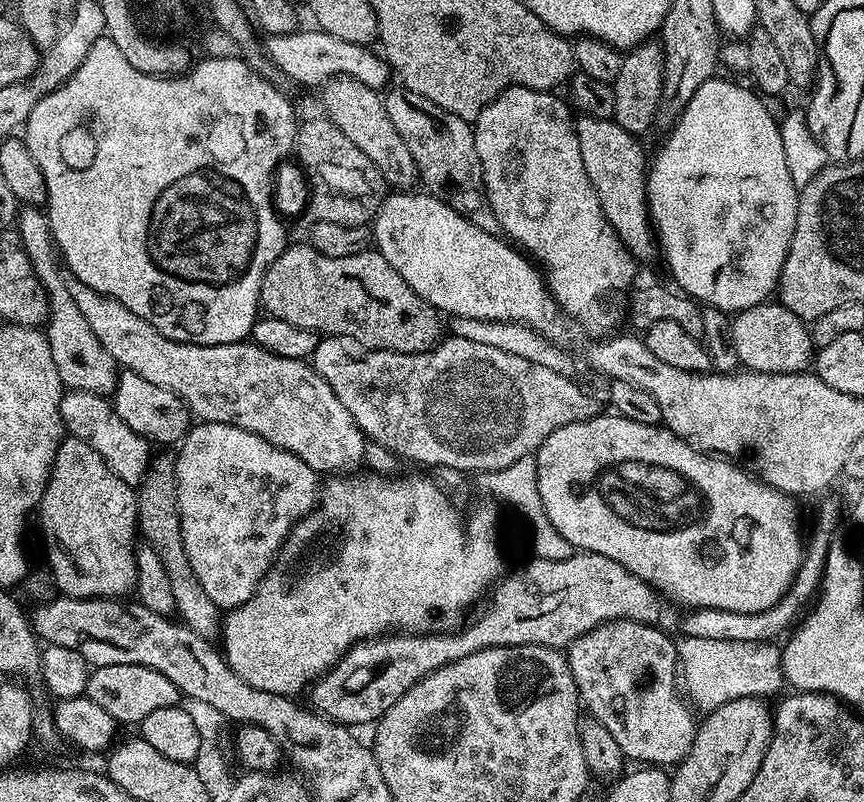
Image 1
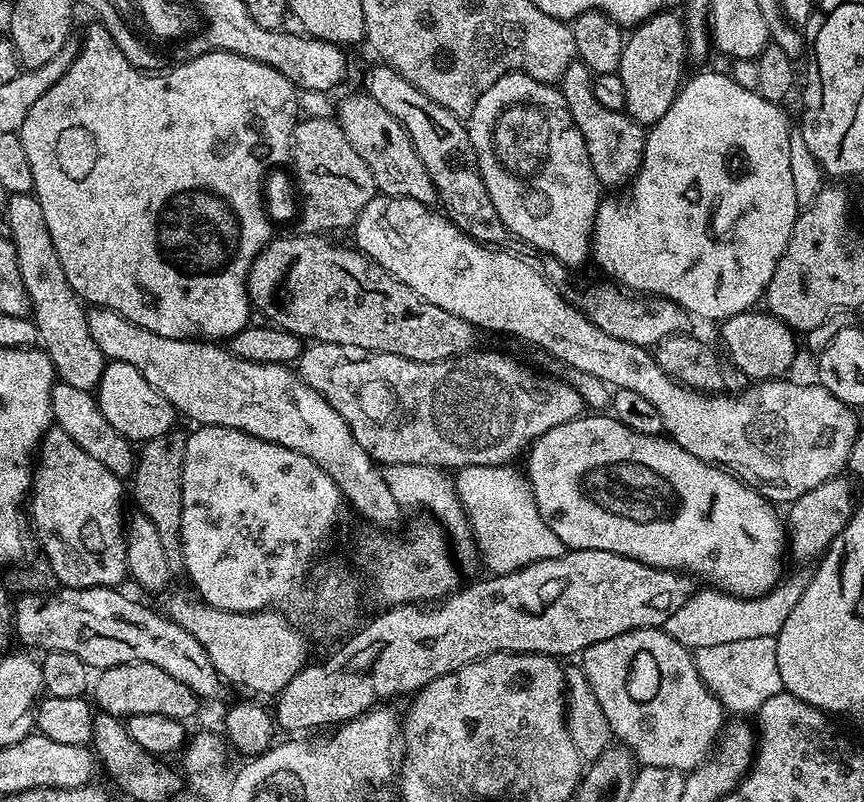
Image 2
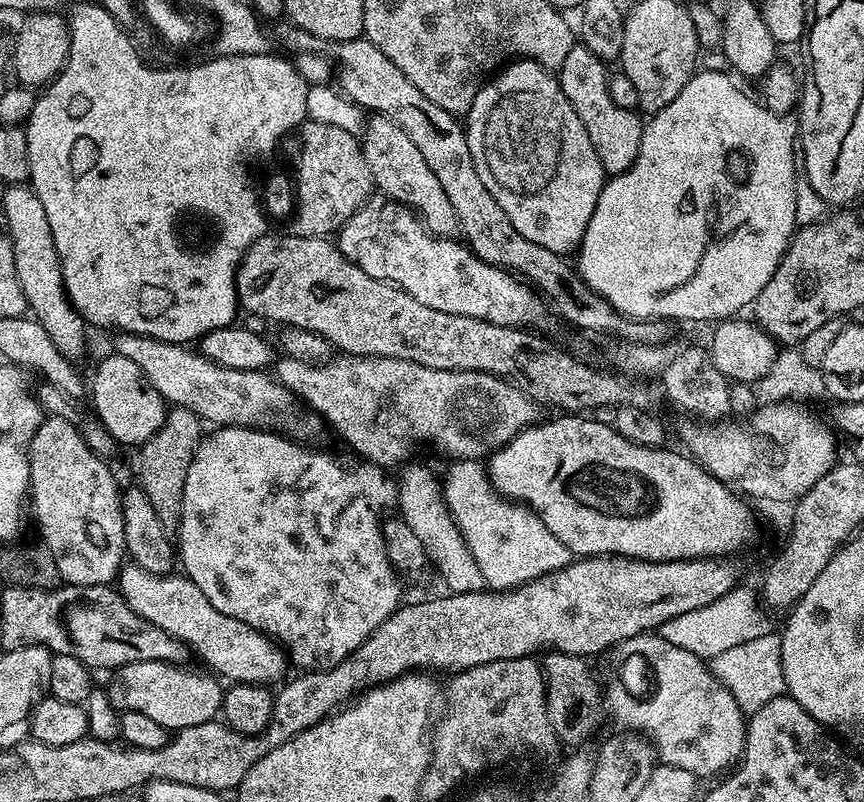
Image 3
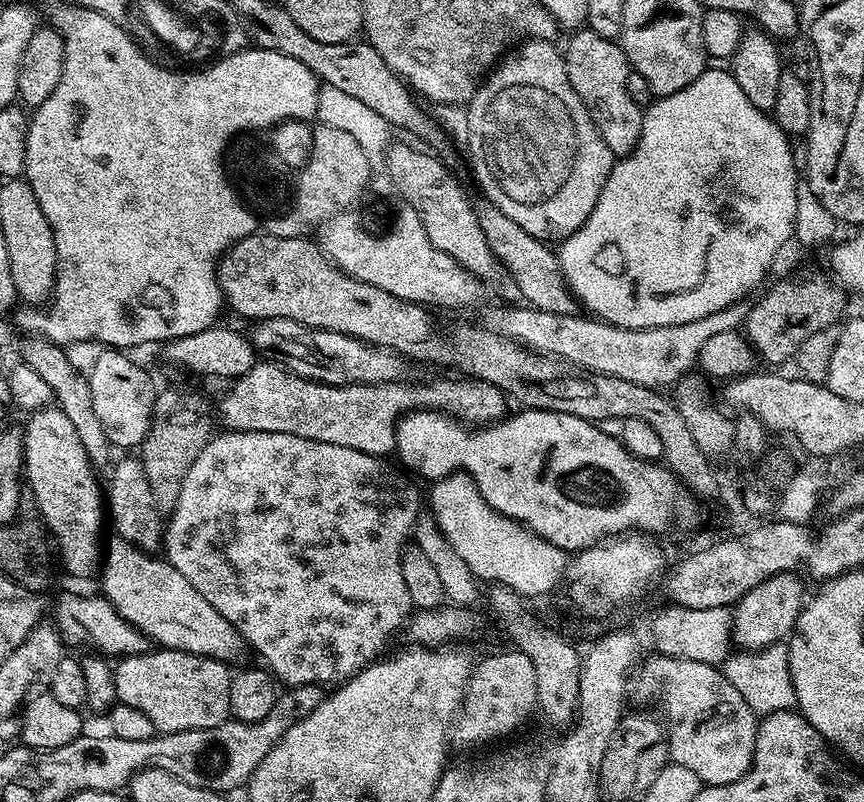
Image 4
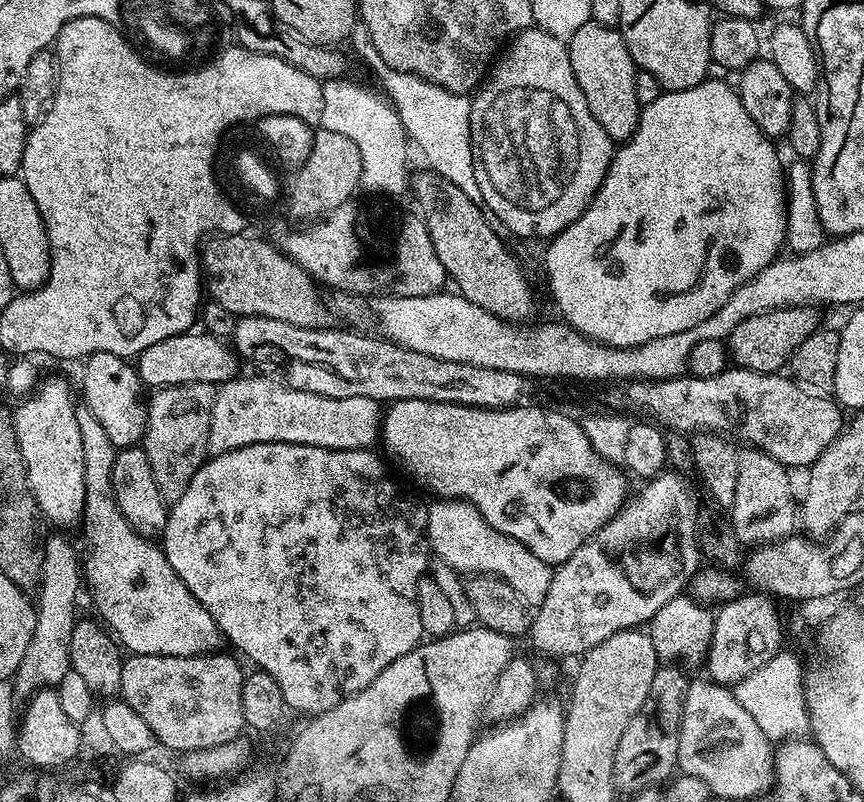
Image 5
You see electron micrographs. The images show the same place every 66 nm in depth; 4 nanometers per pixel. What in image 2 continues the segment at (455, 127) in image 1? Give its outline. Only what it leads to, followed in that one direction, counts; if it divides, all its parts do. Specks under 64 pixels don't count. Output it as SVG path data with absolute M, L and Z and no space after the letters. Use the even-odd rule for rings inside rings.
M377 65L367 72L363 87L405 128L430 176L430 182L434 182L439 203L444 203L442 208L448 219L480 244L503 245L503 240L509 239L510 233L502 218L498 218L498 210L494 210L494 202L486 190L465 121L422 94L422 90L406 82L388 65Z

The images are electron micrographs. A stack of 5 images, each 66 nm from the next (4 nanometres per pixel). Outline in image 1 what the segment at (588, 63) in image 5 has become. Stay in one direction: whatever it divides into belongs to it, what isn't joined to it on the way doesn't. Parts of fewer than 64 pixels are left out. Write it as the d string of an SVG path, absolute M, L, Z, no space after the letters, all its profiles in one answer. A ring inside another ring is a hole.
M584 114L575 121L578 150L582 150L582 164L598 194L598 202L616 231L616 236L627 248L633 260L657 259L658 237L648 210L648 177L646 156L640 140L634 133L628 133L614 119L598 118Z

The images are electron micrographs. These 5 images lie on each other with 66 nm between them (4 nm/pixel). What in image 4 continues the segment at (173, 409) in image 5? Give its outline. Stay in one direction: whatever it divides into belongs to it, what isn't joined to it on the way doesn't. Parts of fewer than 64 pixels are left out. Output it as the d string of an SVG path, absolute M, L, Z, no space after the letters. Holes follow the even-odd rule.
M168 388L157 395L152 411L152 425L144 443L139 445L138 458L146 470L150 490L161 512L168 514L176 507L178 494L182 494L182 482L186 482L186 474L190 466L194 466L194 458L202 454L202 446L206 446L213 435L212 416L214 420L213 405L211 408L207 398L196 392L187 392L184 388Z

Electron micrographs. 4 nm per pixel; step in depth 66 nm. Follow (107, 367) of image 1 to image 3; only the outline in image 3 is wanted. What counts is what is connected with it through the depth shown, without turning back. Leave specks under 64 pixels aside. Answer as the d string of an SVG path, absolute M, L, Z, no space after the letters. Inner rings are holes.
M8 186L4 192L4 224L8 241L14 250L14 270L18 270L18 282L34 319L50 334L50 342L58 346L60 353L73 362L84 352L84 328L86 322L76 313L64 289L58 250L54 246L54 234L50 234L50 222L46 222L46 210L38 194L28 186Z

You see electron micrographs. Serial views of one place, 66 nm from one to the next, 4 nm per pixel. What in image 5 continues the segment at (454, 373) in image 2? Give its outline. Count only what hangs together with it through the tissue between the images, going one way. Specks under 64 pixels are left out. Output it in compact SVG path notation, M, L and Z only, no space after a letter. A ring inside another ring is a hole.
M237 374L231 380L219 385L216 401L210 410L209 453L229 452L250 444L262 442L290 442L291 444L310 444L323 448L367 448L377 443L382 432L382 404L366 396L332 398L322 394L294 388L283 379L271 380L271 375L243 376Z

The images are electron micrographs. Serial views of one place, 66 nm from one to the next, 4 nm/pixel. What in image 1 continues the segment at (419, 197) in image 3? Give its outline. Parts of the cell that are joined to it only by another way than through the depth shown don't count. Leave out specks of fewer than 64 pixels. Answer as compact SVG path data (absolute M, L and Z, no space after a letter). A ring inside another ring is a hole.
M332 76L327 83L321 85L320 92L322 92L322 104L324 106L325 117L331 121L332 124L338 126L338 130L346 135L350 140L366 154L379 171L383 174L385 183L392 188L398 190L406 190L415 185L418 178L416 170L416 163L410 155L410 150L407 149L406 144L402 141L402 136L398 134L398 130L394 127L394 122L390 120L390 116L386 113L383 97L375 88L368 87L358 82L349 76Z

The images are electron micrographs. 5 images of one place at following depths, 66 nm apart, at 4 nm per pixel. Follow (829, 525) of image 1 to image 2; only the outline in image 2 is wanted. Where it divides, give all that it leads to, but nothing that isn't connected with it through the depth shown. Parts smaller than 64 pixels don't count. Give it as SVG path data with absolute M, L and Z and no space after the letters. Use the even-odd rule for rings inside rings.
M802 570L785 575L771 592L756 597L732 596L713 588L699 589L667 619L665 632L689 650L738 642L739 639L775 637L805 593L810 576L809 571Z

